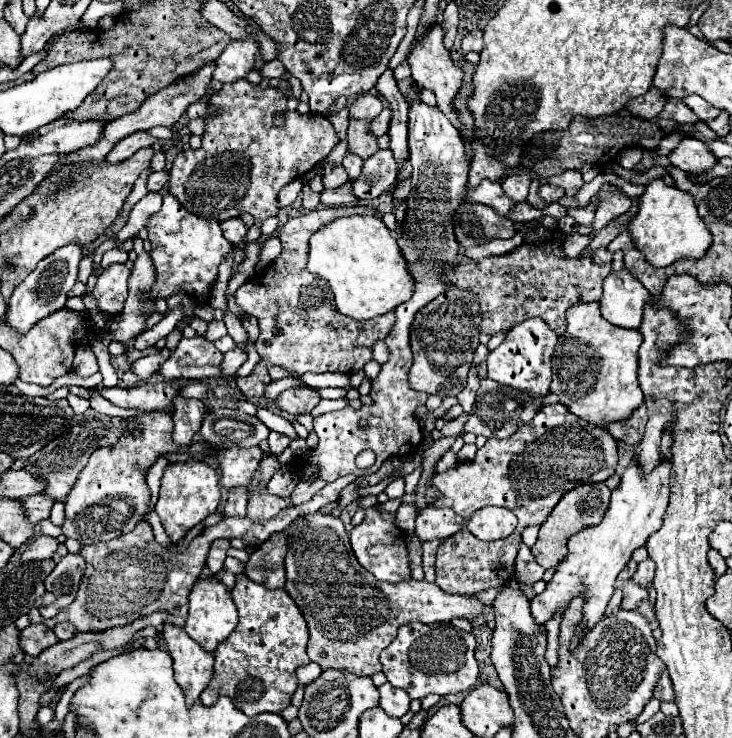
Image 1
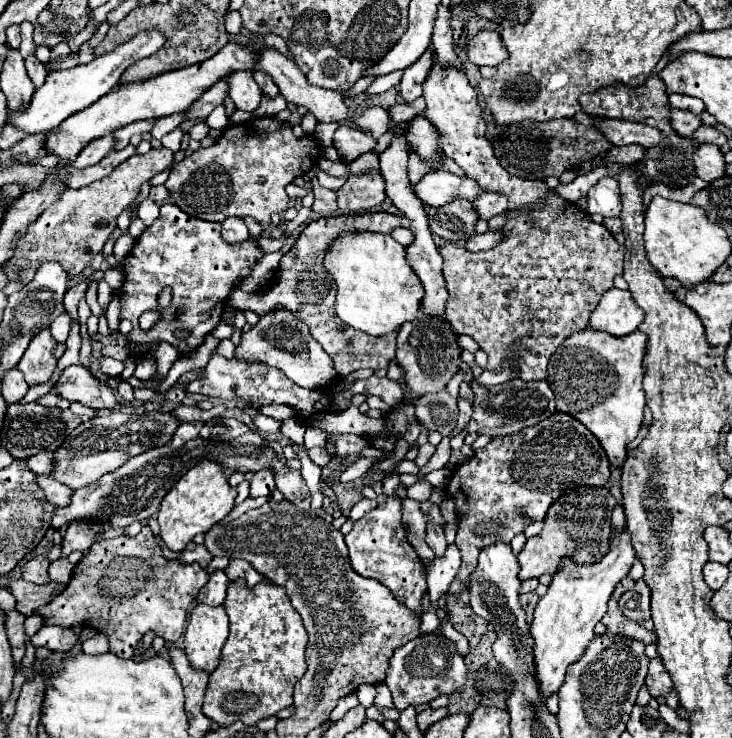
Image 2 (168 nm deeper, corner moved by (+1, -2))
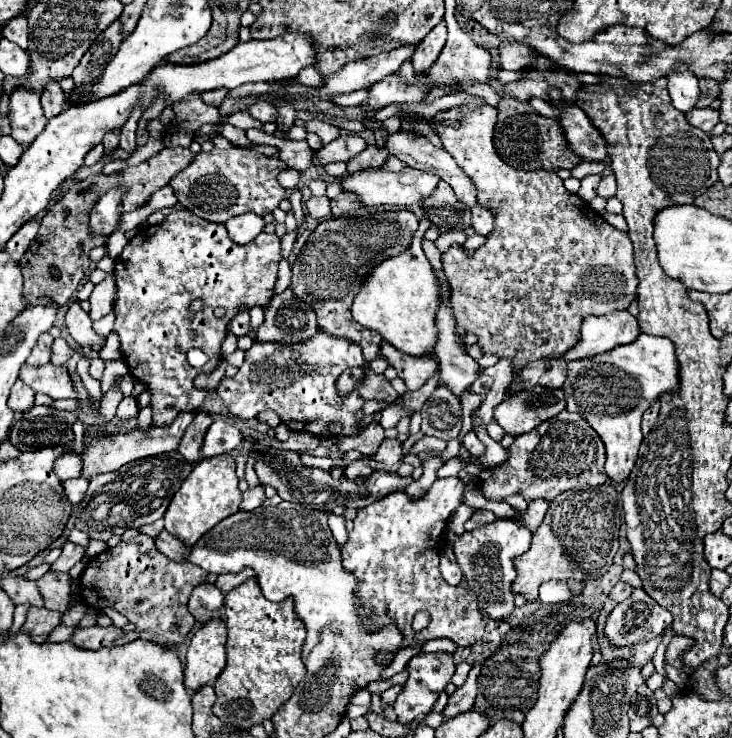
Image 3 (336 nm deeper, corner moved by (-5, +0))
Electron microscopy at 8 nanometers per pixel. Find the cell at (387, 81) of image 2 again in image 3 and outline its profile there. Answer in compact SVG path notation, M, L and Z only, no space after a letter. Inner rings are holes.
M359 90L359 92L353 92L353 94L333 96L333 102L339 104L339 106L359 106L367 100L367 96L369 96L369 90Z

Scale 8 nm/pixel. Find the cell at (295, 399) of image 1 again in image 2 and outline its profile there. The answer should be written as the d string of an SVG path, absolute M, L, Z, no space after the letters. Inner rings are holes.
M269 404L269 406L263 406L263 408L259 408L259 412L263 414L263 416L271 416L271 418L275 418L275 420L287 420L287 418L295 418L295 410L293 408L289 408L289 406L273 406L273 404Z

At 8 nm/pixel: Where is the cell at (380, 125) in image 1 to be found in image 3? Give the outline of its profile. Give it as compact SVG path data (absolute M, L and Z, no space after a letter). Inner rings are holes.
M341 134L339 138L335 138L333 142L329 142L327 146L323 146L315 156L313 156L313 164L325 166L337 160L351 160L355 158L359 152L363 152L367 148L367 142L359 136L359 134Z

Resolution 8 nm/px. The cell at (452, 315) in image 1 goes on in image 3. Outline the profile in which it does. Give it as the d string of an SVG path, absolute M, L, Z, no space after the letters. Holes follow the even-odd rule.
M381 342L381 354L397 370L399 378L407 384L409 390L419 390L431 376L435 376L439 372L437 370L437 360L431 354L405 356L393 344L385 344L385 342Z

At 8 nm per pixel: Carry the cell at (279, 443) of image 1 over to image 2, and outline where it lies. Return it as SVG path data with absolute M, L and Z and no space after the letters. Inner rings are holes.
M259 470L253 480L251 480L251 488L249 488L249 498L257 498L257 496L269 496L275 490L275 480L273 474L269 470Z

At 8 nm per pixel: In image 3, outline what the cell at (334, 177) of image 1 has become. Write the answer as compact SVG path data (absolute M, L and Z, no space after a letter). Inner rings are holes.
M345 162L327 164L327 166L325 166L325 172L327 172L331 178L345 178L345 176L347 176L347 164L345 164Z

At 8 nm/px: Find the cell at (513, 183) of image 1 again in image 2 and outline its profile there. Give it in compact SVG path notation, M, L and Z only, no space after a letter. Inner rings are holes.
M493 192L481 194L481 198L475 198L471 204L473 210L477 210L479 220L491 220L493 216L507 210L507 198L503 194L493 194Z

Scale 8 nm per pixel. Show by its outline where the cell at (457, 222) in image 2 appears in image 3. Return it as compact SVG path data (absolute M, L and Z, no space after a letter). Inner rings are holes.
M439 182L439 188L435 190L435 196L429 196L423 202L427 218L435 226L453 228L453 230L465 230L471 226L471 212L469 206L463 204L451 190L447 182Z

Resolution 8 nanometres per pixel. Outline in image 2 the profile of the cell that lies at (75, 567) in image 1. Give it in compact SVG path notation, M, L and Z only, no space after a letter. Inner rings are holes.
M23 578L9 580L7 588L11 590L11 594L17 600L15 608L25 616L35 614L41 606L45 606L49 600L53 600L57 594L61 594L65 590L65 586L59 582L47 582L45 586L37 586L37 584L25 582Z

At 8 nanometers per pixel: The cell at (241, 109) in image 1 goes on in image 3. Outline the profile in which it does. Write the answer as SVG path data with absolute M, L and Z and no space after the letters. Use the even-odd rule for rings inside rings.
M233 146L229 150L213 148L211 152L195 154L193 162L175 174L169 186L175 190L179 204L197 214L199 218L225 224L229 218L255 212L257 216L265 216L273 212L281 200L287 198L287 190L279 184L277 176L287 170L287 164L275 156L257 154L253 146Z

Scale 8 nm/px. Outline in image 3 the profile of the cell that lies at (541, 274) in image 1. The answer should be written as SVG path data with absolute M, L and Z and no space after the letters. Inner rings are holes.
M481 104L481 106L455 106L455 108L447 108L447 110L441 110L437 112L433 118L431 118L441 142L443 142L443 148L455 158L455 162L459 164L459 168L463 168L463 172L471 178L471 182L475 184L477 188L477 202L487 206L491 212L495 212L495 228L487 234L487 242L477 248L471 256L465 254L465 252L457 252L457 246L451 246L443 256L441 256L441 262L443 262L443 270L451 282L451 292L453 292L453 308L455 308L455 316L457 316L457 326L461 330L467 330L475 336L479 336L479 348L487 354L495 354L497 358L509 358L511 364L513 364L513 382L519 380L519 374L523 370L523 366L527 366L529 362L535 362L535 360L555 360L555 358L561 358L563 352L569 352L571 348L577 346L579 338L581 338L581 322L585 316L603 316L603 314L609 314L609 312L615 312L615 310L625 310L629 308L629 302L635 298L637 294L637 276L635 276L635 266L633 266L633 244L629 240L629 236L625 232L619 232L615 230L611 224L607 224L603 220L601 214L597 214L595 210L591 210L591 206L581 200L577 194L571 194L565 190L563 186L563 180L555 174L555 172L545 172L545 170L537 170L537 172L525 172L525 170L515 170L511 166L507 166L495 152L493 148L493 128L495 128L495 122L497 122L497 108L491 106L491 104ZM451 120L457 120L459 124L453 126Z

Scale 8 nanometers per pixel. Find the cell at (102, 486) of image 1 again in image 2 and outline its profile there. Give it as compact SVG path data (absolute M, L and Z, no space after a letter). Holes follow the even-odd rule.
M73 522L63 538L61 544L61 558L67 558L71 552L75 550L89 550L89 546L93 544L93 536L97 532L107 530L107 524L91 524L91 522Z

